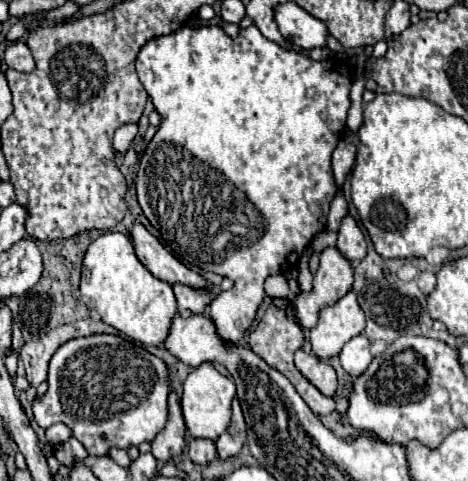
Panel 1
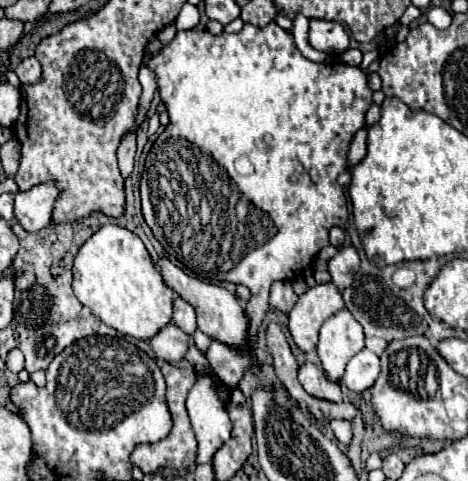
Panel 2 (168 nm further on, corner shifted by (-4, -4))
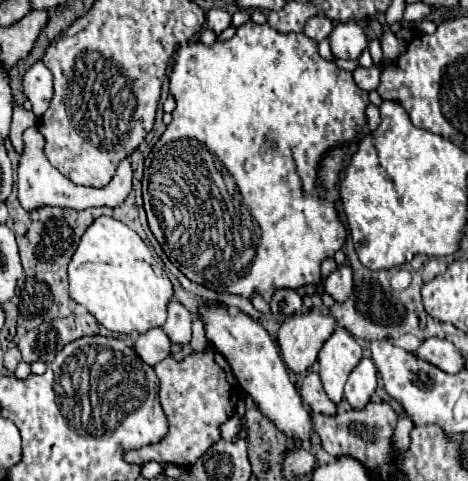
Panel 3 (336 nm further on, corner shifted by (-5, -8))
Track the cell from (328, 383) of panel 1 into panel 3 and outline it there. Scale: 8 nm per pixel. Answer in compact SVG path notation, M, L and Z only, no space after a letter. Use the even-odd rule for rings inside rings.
M307 372L305 380L301 384L301 398L313 412L327 414L327 416L333 416L337 412L337 406L327 398L321 378L315 372Z

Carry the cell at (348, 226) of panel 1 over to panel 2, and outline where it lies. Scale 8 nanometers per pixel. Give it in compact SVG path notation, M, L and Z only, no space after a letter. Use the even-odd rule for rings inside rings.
M352 244L342 246L338 250L338 254L328 262L328 272L332 276L332 282L340 290L344 290L348 284L352 284L354 274L358 272L358 268L360 268L360 258L358 258L358 252Z

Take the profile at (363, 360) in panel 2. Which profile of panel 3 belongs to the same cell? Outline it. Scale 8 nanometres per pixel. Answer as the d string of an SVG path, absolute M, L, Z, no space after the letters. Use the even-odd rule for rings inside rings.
M363 358L345 384L345 400L351 408L365 408L377 388L377 370L371 358Z

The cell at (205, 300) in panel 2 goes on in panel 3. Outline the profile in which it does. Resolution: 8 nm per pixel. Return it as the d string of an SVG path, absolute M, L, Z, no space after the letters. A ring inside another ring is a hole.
M203 306L199 316L205 324L207 340L227 358L239 386L255 400L255 404L259 406L263 416L267 416L275 424L275 428L281 430L287 438L311 440L311 436L315 434L311 410L303 404L303 400L301 400L295 384L291 382L291 376L277 352L277 346L271 340L271 336L267 334L267 330L259 322L251 320L247 314L229 316L221 308Z

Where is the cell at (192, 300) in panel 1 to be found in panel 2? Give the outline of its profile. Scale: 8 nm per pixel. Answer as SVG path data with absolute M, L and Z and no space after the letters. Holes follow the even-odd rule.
M176 296L176 300L174 300L174 316L172 316L172 322L178 326L178 328L182 328L184 332L188 332L188 334L194 334L196 332L196 312L194 312L194 308L186 302L186 300L182 300L180 296Z

